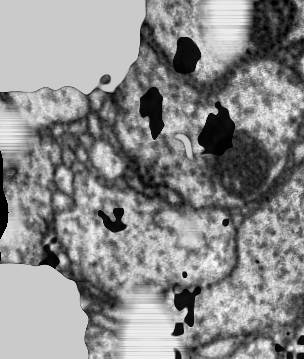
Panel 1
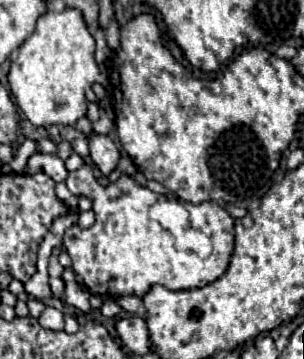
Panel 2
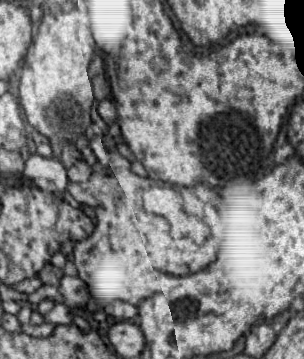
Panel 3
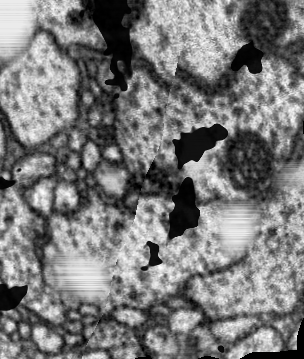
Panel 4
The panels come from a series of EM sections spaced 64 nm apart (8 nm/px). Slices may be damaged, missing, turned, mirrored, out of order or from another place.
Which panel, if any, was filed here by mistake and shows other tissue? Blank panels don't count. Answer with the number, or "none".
none

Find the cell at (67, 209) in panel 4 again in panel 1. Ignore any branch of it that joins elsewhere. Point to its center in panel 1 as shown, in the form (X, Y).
(64, 177)

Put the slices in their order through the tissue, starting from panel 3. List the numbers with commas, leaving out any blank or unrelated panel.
3, 2, 1, 4

